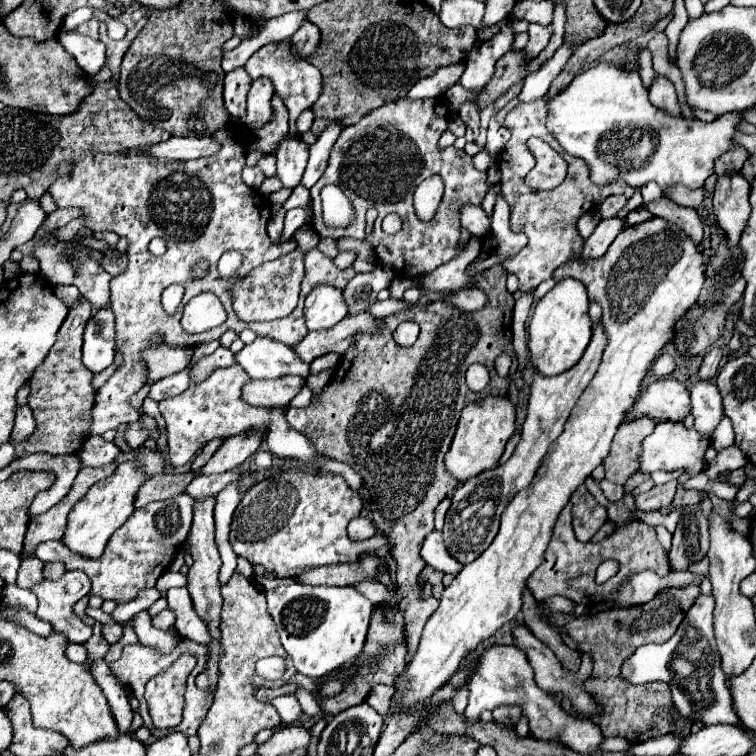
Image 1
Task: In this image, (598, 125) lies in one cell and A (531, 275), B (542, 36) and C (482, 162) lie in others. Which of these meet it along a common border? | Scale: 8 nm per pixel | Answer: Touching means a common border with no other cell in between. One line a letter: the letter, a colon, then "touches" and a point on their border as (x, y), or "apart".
A: touches (575, 155)
B: apart
C: apart

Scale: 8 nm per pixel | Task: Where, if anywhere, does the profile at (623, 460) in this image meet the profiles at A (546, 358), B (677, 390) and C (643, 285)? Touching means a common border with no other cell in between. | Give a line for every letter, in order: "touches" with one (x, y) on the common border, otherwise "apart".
A: apart
B: touches (641, 416)
C: touches (612, 439)

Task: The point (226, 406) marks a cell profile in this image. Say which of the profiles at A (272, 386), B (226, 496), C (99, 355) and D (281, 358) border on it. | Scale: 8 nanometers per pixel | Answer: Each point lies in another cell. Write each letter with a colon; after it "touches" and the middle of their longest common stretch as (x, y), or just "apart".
A: touches (257, 405)
B: apart
C: apart
D: touches (243, 370)

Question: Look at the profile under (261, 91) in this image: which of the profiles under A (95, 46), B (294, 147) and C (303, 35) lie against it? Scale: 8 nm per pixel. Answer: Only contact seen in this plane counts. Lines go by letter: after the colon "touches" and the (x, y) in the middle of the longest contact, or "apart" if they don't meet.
A: apart
B: apart
C: apart

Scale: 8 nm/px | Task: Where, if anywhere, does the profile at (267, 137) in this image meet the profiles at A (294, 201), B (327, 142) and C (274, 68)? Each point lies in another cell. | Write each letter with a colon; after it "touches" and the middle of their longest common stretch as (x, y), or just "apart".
A: apart
B: apart
C: touches (286, 109)

